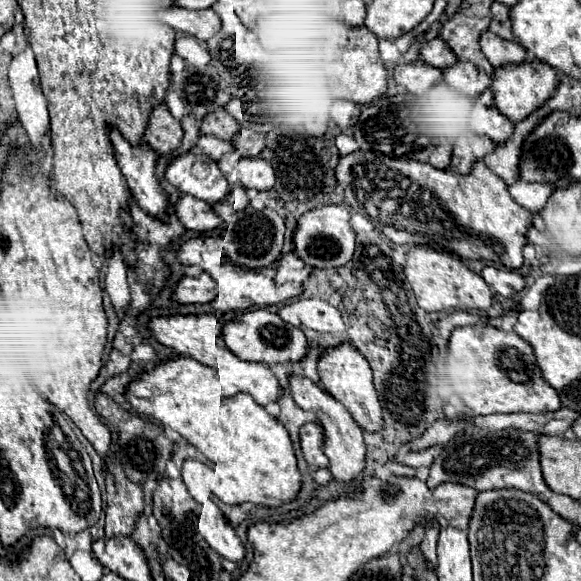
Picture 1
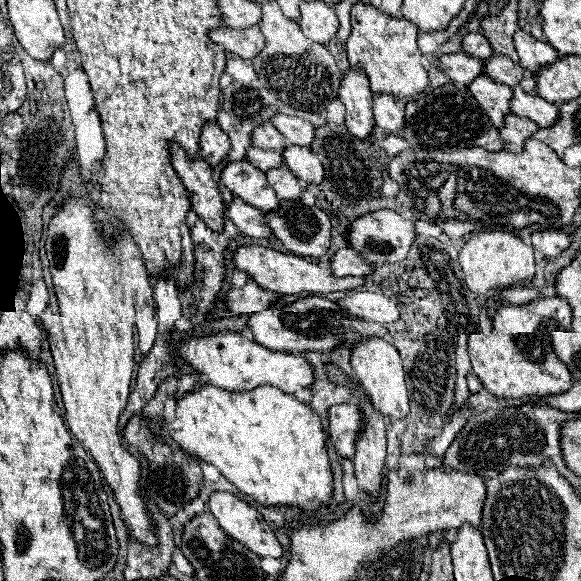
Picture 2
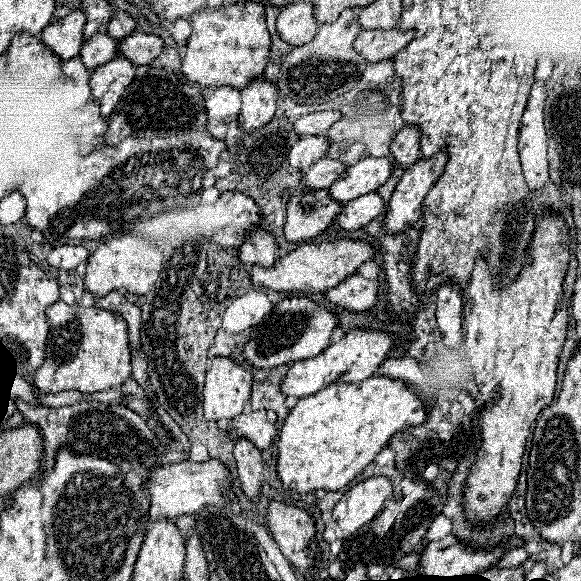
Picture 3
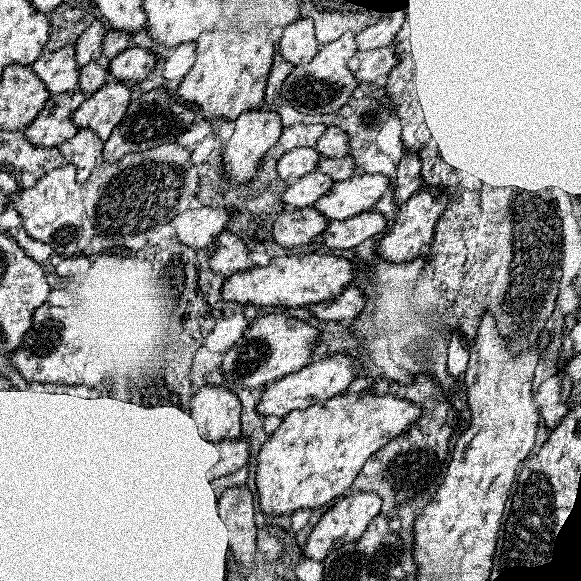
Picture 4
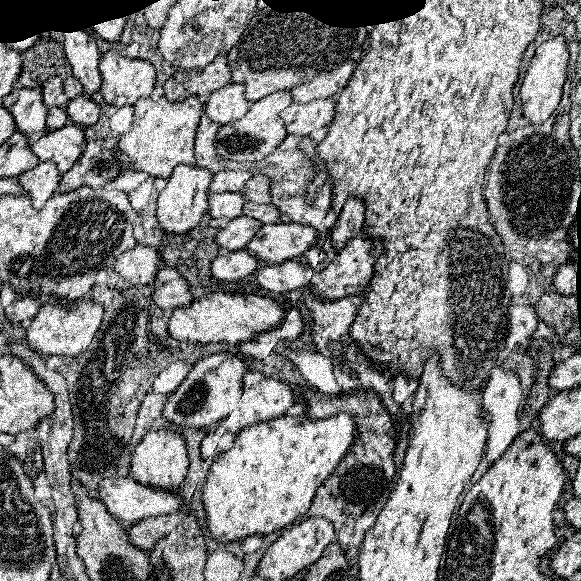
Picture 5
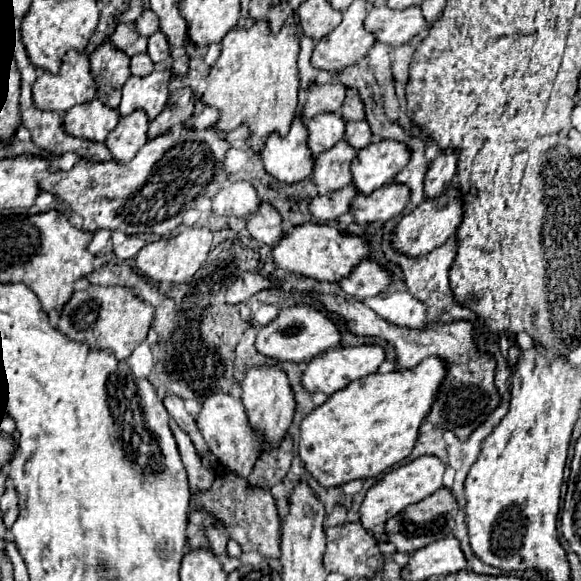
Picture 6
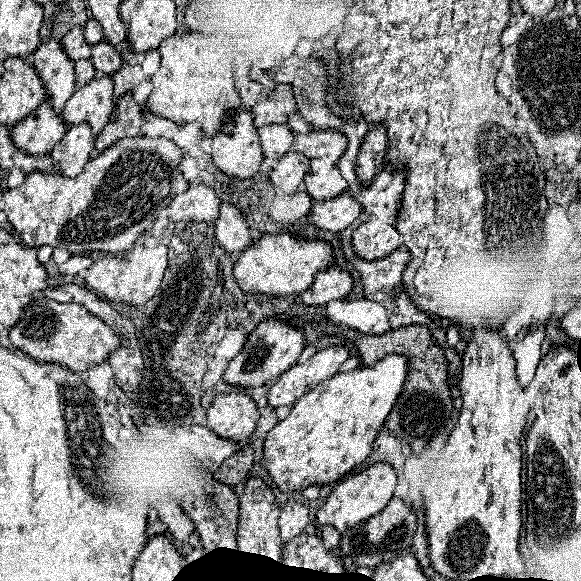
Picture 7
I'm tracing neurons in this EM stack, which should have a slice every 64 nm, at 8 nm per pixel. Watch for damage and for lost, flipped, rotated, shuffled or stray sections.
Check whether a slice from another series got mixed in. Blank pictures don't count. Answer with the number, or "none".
none

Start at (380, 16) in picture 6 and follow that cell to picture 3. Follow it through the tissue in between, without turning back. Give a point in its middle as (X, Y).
(375, 46)

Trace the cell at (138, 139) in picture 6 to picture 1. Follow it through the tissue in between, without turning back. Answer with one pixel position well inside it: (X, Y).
(468, 147)

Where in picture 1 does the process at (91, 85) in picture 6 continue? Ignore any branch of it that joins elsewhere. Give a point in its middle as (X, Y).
(518, 89)

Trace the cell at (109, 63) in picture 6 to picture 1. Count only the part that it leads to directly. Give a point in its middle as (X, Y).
(500, 52)

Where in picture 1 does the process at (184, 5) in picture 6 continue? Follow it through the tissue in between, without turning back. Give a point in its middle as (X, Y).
(396, 6)

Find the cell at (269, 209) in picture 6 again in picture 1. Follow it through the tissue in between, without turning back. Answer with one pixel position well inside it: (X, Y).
(289, 267)

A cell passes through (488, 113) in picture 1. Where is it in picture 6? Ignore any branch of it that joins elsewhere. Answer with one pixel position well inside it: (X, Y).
(93, 120)

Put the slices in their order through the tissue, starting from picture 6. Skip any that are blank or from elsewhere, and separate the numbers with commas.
6, 7, 5, 4, 3, 2, 1

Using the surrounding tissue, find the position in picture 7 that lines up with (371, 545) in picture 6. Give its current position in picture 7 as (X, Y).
(323, 557)

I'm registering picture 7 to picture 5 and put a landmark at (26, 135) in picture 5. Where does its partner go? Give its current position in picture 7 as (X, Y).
(59, 91)

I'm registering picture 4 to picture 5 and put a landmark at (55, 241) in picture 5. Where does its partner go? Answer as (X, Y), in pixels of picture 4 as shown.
(99, 212)

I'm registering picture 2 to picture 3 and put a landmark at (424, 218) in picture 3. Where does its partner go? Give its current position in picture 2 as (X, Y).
(193, 224)

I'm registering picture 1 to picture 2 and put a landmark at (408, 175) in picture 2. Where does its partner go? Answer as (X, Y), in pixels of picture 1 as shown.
(359, 177)

